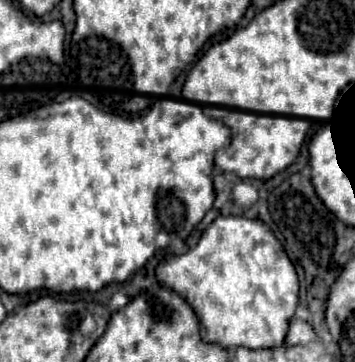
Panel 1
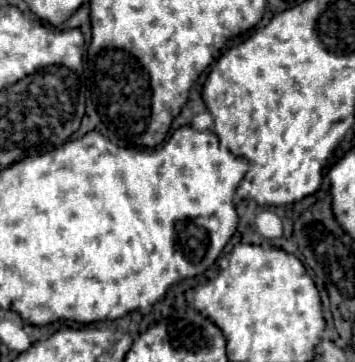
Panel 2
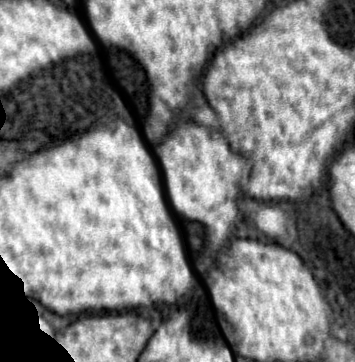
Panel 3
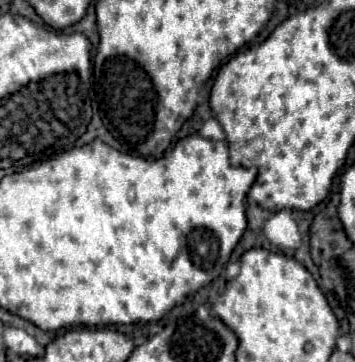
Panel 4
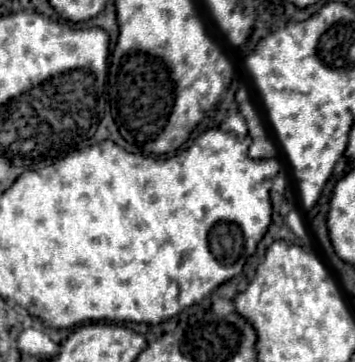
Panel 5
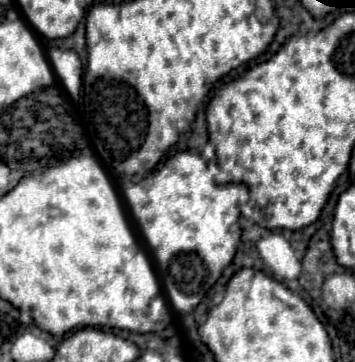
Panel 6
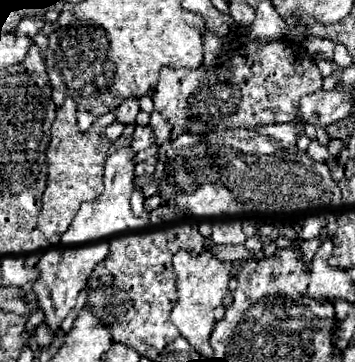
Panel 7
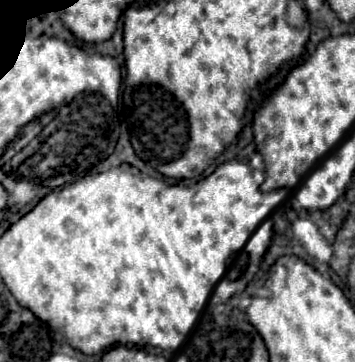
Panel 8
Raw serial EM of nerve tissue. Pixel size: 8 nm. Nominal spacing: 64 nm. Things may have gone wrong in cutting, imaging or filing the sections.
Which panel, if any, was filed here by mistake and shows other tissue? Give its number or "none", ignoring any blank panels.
7

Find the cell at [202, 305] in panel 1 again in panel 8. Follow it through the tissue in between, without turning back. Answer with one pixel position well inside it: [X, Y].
[316, 341]

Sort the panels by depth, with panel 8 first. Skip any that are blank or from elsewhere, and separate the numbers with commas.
8, 6, 5, 4, 3, 2, 1

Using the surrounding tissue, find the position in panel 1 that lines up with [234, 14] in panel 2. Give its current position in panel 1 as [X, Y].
[221, 13]

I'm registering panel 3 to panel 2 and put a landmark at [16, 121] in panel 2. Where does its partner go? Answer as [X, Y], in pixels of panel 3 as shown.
[40, 106]

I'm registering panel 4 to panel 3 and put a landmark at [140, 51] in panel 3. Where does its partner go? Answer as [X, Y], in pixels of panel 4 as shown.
[145, 57]

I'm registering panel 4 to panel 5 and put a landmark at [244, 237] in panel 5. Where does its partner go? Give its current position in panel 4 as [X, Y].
[224, 247]

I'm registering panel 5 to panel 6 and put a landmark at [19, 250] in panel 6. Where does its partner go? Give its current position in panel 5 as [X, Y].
[26, 248]

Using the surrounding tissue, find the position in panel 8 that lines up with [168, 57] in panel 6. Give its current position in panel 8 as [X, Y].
[200, 55]

